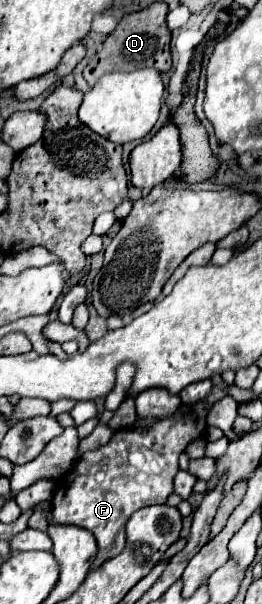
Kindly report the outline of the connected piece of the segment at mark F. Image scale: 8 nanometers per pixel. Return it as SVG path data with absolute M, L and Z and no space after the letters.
M228 384L212 386L212 392L202 402L180 406L174 414L150 420L138 419L134 431L121 429L114 432L108 446L80 456L80 462L70 474L70 482L64 492L64 484L52 498L52 516L58 524L74 524L90 530L98 540L98 560L92 568L98 568L108 558L118 556L126 544L126 522L130 516L146 506L164 504L172 490L172 480L178 472L178 456L186 446L206 434L206 416L210 408L228 396Z

